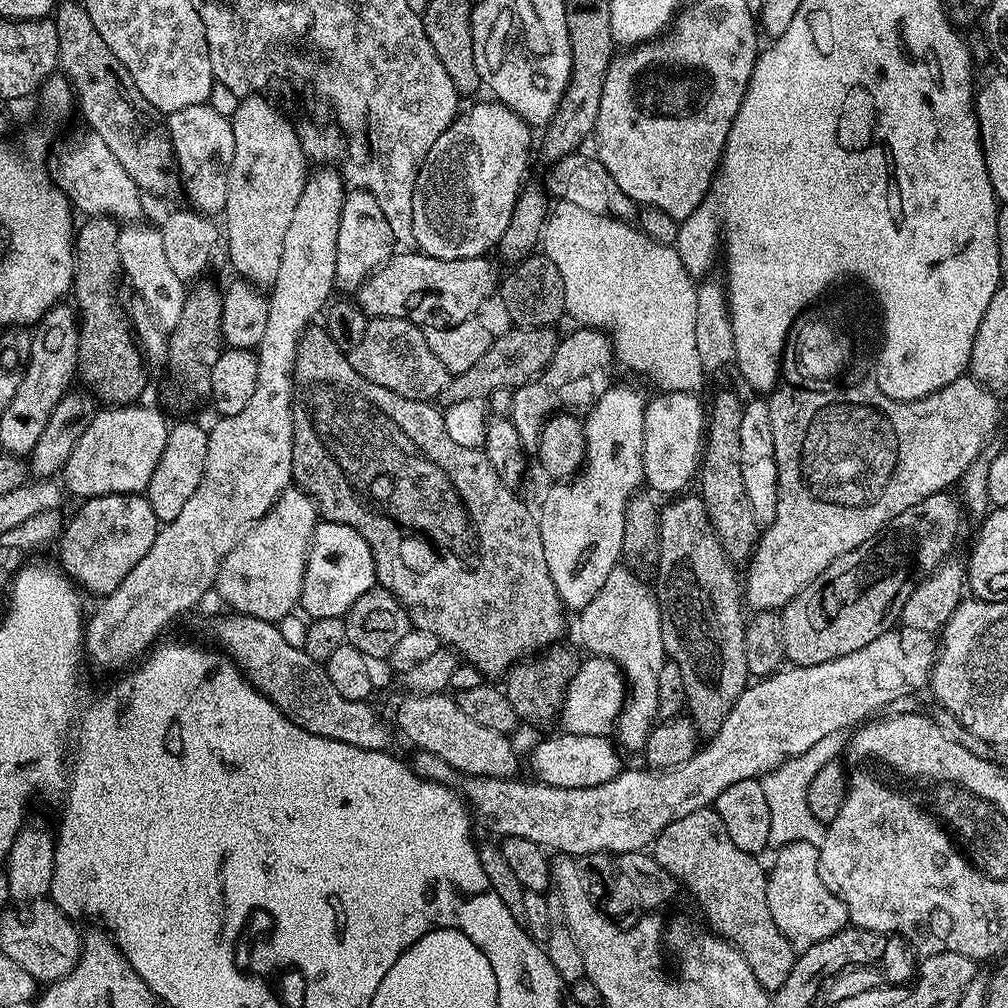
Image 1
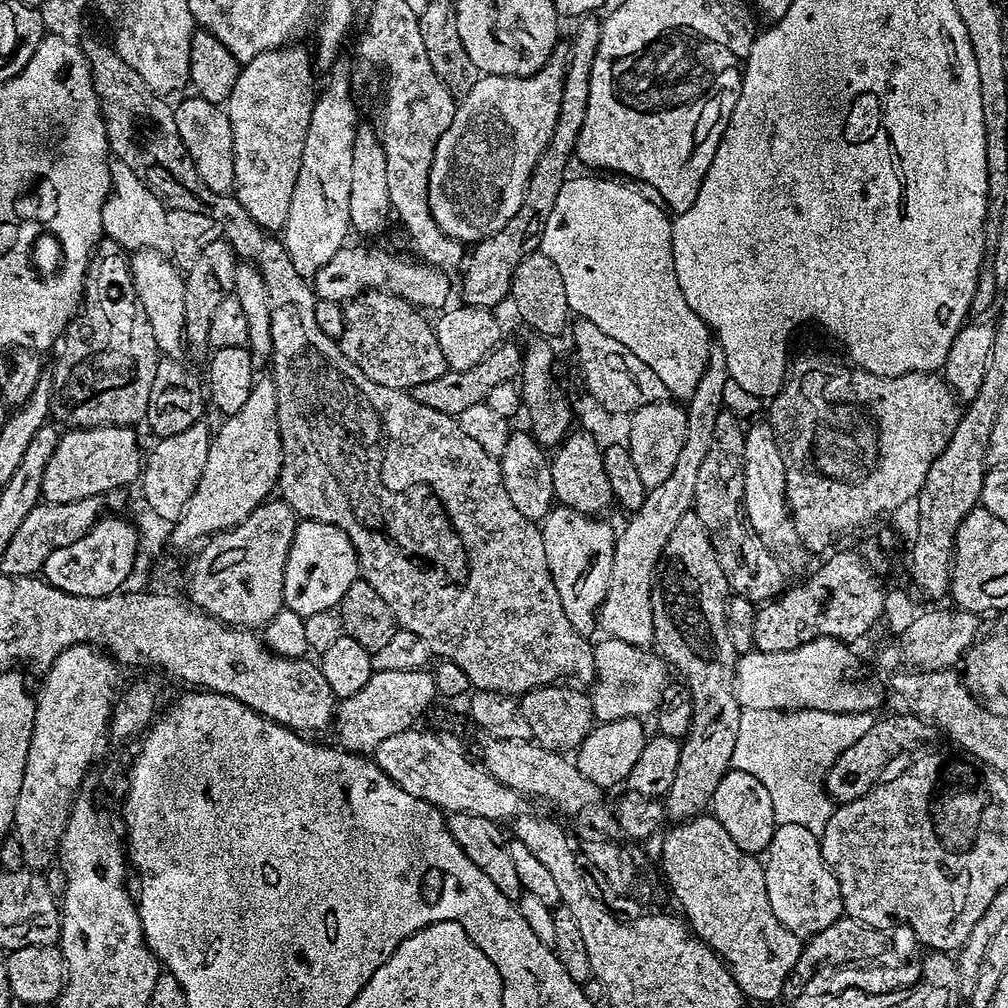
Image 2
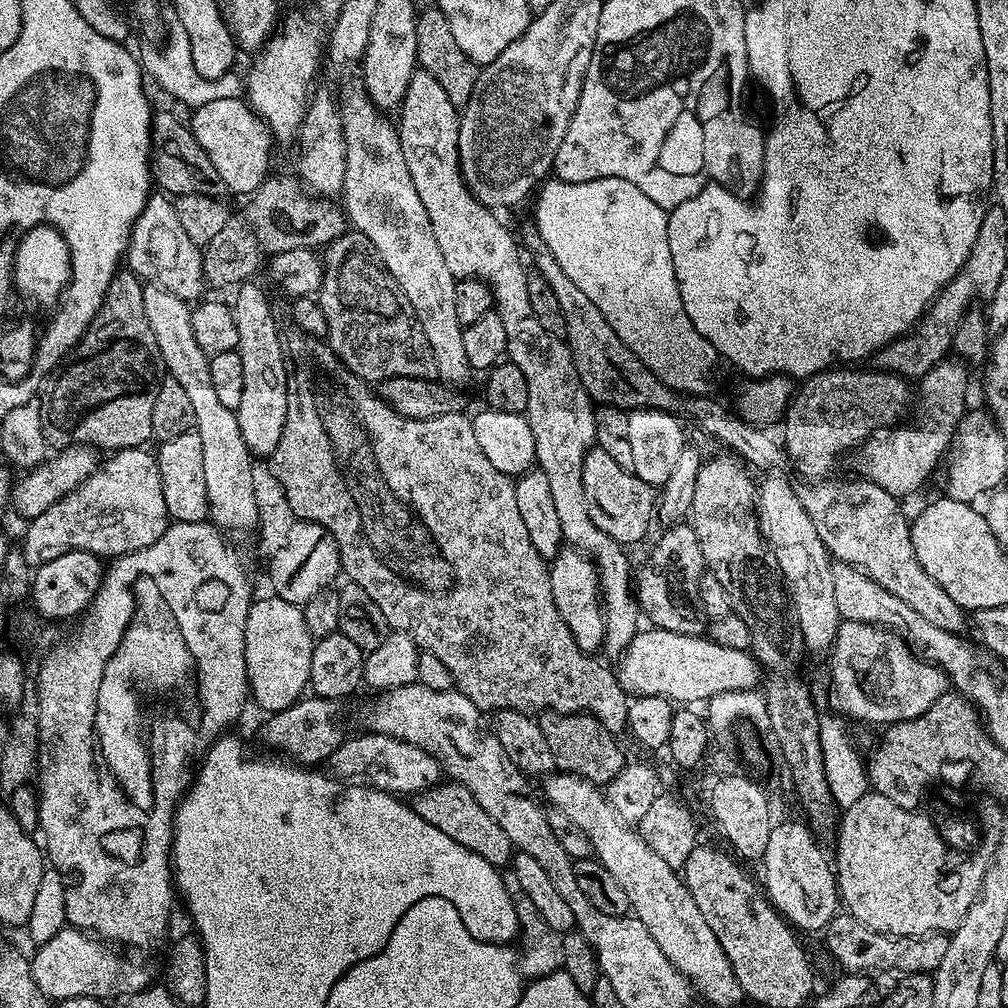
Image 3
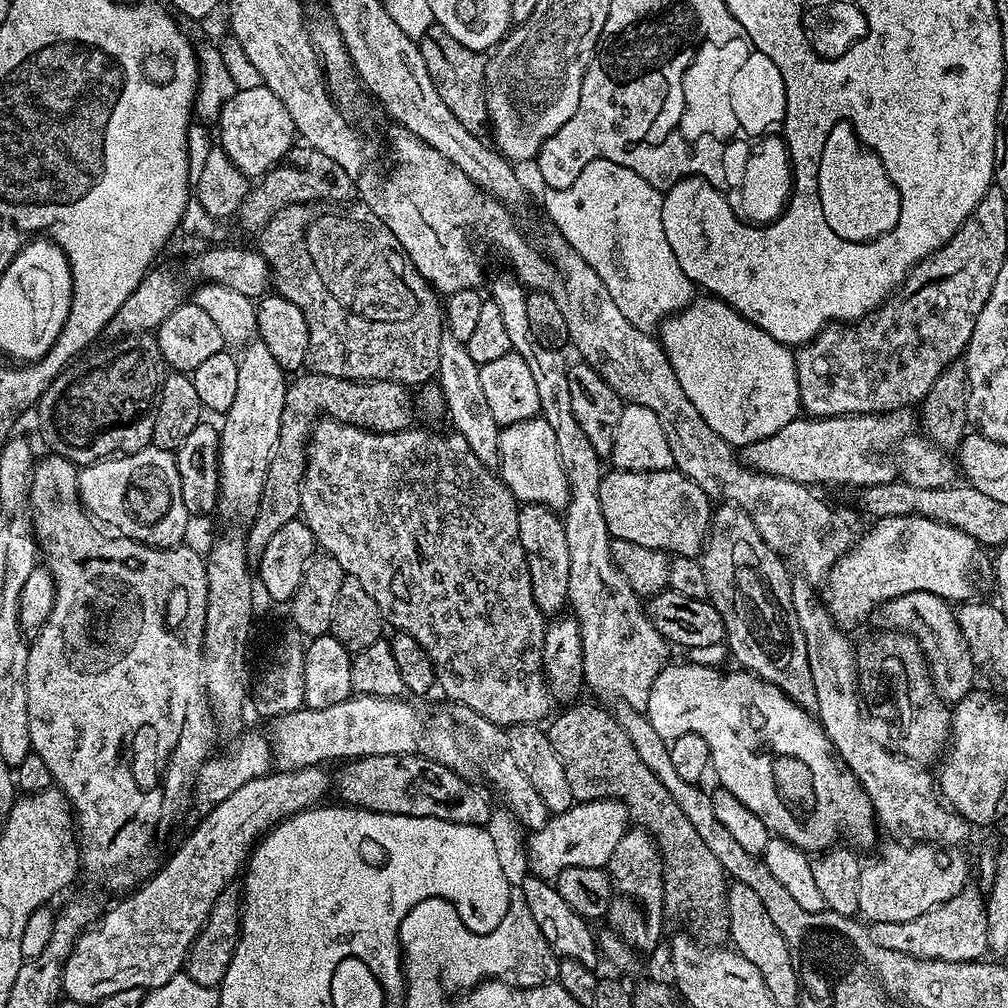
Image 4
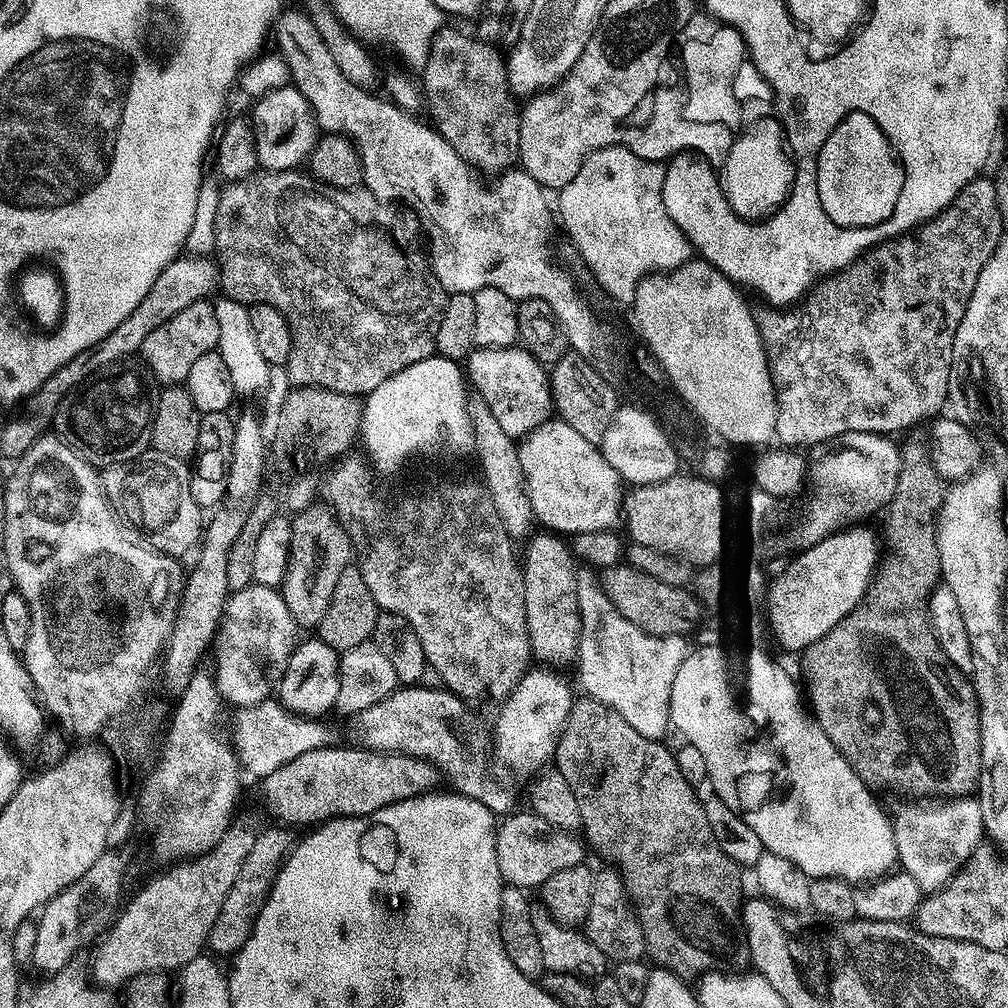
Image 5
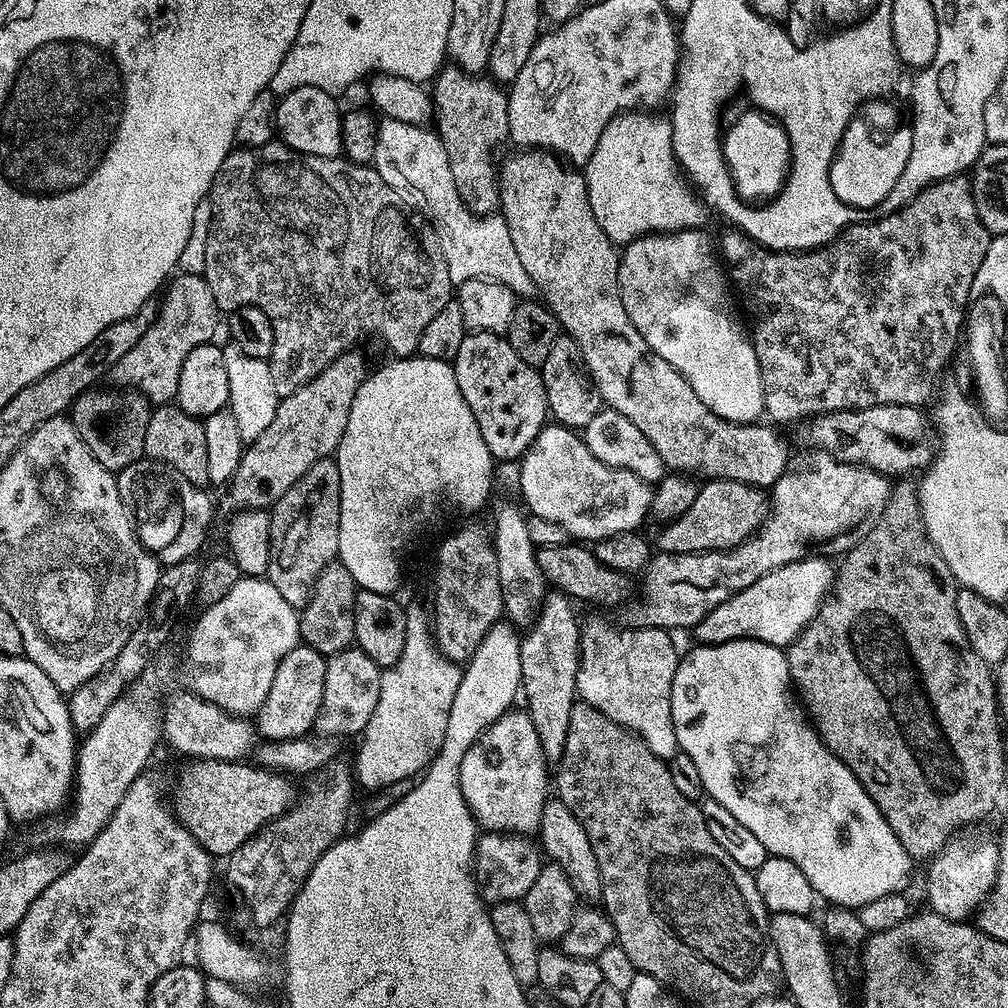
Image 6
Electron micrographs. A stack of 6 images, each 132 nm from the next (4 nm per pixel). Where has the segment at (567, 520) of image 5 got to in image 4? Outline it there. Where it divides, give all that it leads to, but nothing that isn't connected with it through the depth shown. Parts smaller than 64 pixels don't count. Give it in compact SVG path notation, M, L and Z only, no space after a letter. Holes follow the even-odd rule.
M543 418L501 427L498 475L520 504L545 504L553 510L568 507L568 479L558 458L554 430Z

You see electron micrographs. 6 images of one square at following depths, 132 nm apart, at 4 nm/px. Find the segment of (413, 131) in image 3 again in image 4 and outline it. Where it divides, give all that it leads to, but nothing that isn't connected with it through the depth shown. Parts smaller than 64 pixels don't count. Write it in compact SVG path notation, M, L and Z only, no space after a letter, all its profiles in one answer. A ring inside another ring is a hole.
M515 275L500 276L492 284L491 300L502 310L502 318L512 351L517 352L526 366L534 373L534 383L538 389L540 416L550 422L550 430L554 430L554 438L558 446L558 458L562 462L562 470L568 479L568 507L563 509L562 519L566 530L566 546L570 546L570 590L568 604L571 615L576 617L582 634L582 658L584 659L584 682L590 689L601 692L604 696L613 696L613 701L629 704L639 710L647 709L650 690L654 686L654 678L666 666L669 659L669 645L660 636L658 630L651 624L641 597L626 582L626 578L616 568L612 560L612 537L608 535L606 517L602 515L600 501L600 478L602 475L602 457L590 446L586 434L582 434L582 426L578 426L578 418L574 418L574 406L570 406L570 382L568 381L569 365L559 356L555 347L549 346L536 335L534 326L530 326L530 317L526 314L526 298L528 292L525 285L516 279Z

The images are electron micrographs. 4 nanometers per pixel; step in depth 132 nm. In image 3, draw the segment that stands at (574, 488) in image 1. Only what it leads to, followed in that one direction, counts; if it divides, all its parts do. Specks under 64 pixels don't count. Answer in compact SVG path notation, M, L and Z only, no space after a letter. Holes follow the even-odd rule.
M568 546L557 552L556 559L551 561L548 577L554 606L558 606L558 614L562 616L562 622L570 630L574 642L583 652L599 649L604 641L604 613L596 565L584 553Z

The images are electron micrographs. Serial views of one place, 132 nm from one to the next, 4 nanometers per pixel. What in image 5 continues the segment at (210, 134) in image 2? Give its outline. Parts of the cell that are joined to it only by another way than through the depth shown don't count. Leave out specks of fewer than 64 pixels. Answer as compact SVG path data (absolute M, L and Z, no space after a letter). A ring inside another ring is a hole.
M294 86L279 88L259 97L250 111L252 128L256 131L256 149L259 167L269 172L281 172L287 168L299 169L309 159L312 147L318 139L316 116L310 102Z

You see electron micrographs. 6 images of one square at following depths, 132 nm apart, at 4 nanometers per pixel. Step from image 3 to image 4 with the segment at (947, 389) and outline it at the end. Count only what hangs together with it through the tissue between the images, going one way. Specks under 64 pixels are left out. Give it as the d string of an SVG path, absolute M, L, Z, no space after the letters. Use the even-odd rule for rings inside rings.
M900 408L898 411L881 412L874 415L856 415L856 416L830 416L830 417L809 417L800 416L795 420L787 423L781 430L778 430L777 434L772 434L770 438L760 439L758 442L747 444L742 449L739 449L738 455L741 463L747 468L753 468L761 475L786 477L792 481L798 481L804 485L817 486L816 484L830 484L832 482L836 484L852 484L854 488L861 488L870 485L882 485L882 483L888 483L895 481L898 474L898 468L895 461L887 455L902 441L906 440L913 432L911 432L913 426L916 426L916 418L914 422L914 412L911 409Z

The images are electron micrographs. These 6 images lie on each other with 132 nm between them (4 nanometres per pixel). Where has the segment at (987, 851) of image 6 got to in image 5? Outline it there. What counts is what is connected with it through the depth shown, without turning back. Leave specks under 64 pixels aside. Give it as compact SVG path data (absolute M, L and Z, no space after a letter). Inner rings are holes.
M948 798L943 802L928 802L925 808L904 808L894 816L892 829L896 842L898 864L914 882L918 882L921 893L939 891L955 876L956 872L971 858L972 852L985 839L980 801L976 798Z

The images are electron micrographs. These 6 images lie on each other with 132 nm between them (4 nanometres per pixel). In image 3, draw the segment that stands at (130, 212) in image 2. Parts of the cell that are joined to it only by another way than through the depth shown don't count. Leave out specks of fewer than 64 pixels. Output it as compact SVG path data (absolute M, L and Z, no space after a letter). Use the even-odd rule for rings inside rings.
M149 195L142 214L138 214L132 224L126 264L141 281L170 290L170 294L178 294L178 298L183 300L196 302L205 295L204 253L201 245L190 242L186 230L182 230L182 222L178 222L176 205L167 195Z

